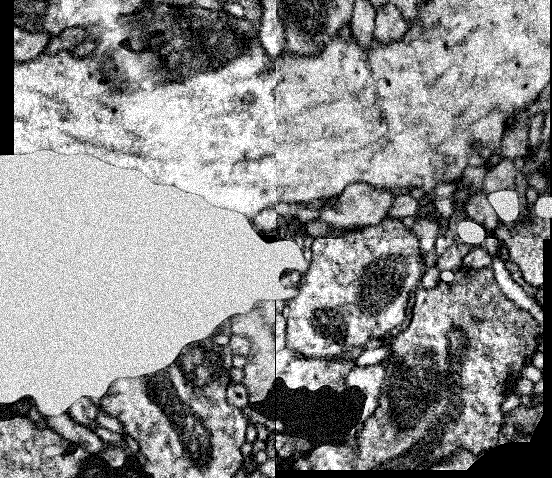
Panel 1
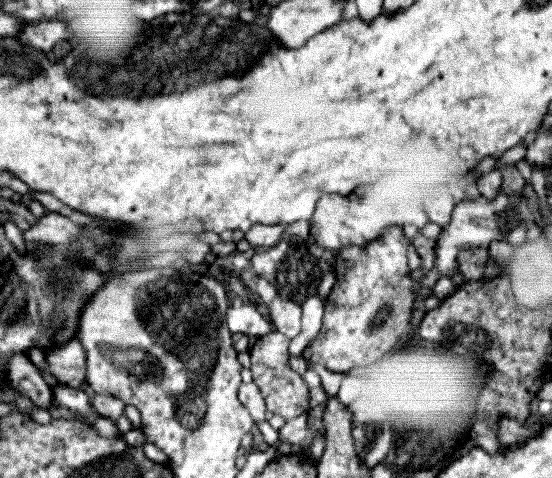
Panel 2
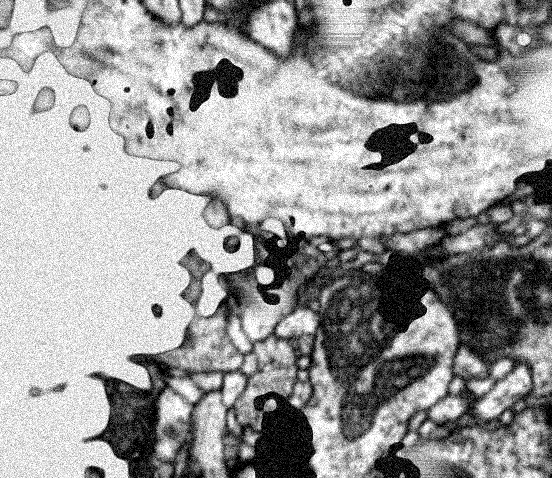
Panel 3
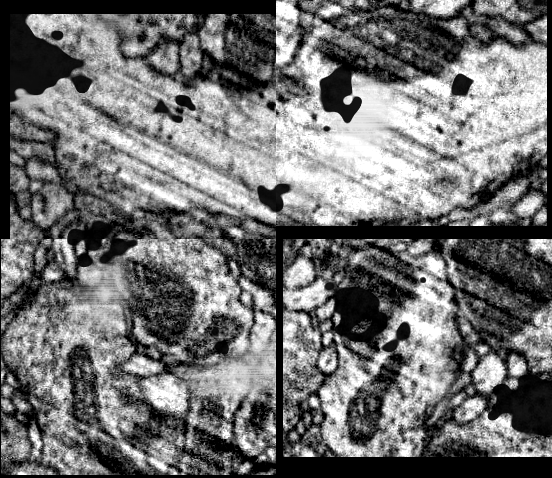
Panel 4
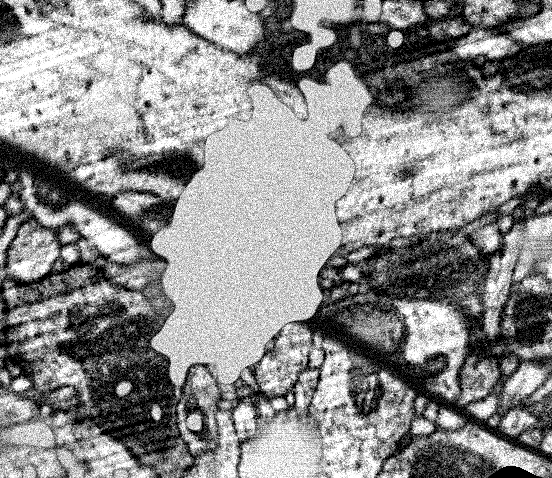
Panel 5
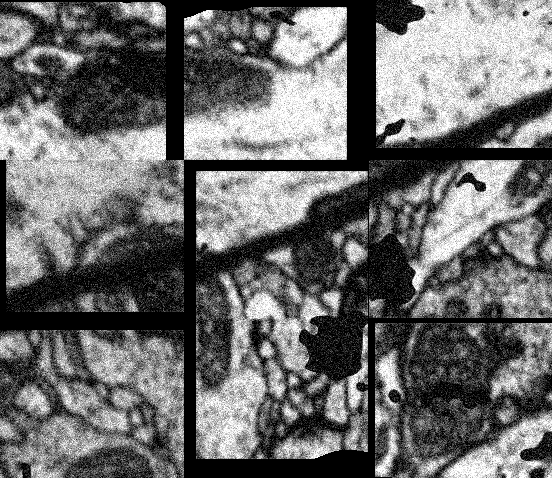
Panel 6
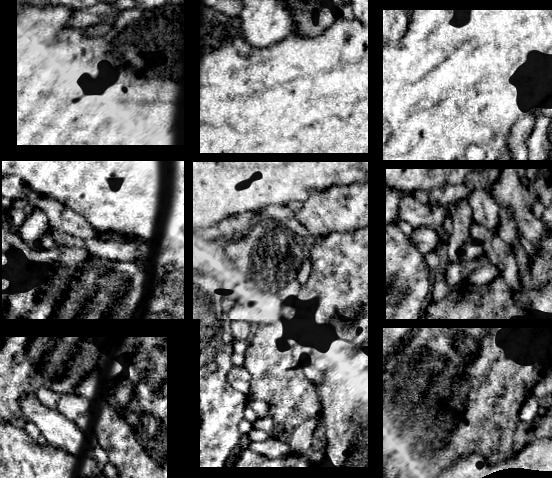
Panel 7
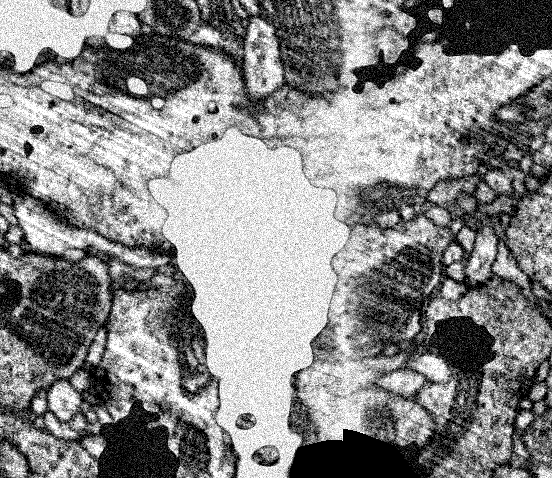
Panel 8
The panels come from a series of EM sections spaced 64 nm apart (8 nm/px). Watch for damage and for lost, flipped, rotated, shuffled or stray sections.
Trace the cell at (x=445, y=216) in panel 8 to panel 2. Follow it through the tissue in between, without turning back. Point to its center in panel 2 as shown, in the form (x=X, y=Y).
(x=425, y=243)

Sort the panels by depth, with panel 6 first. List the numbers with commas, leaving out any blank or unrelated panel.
6, 5, 2, 3, 7, 1, 4, 8

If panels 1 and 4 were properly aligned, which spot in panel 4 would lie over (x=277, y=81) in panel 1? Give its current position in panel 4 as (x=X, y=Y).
(x=275, y=102)

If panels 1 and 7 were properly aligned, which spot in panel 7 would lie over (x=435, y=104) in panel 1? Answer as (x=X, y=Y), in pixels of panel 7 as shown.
(x=434, y=111)

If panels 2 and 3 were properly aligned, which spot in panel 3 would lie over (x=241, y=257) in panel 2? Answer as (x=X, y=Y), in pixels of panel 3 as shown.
(x=302, y=262)

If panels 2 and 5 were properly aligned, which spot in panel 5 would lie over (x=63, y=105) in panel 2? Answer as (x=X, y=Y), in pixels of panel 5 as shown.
(x=481, y=117)

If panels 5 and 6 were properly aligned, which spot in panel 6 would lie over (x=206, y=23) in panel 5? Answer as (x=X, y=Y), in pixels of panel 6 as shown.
(x=313, y=41)

